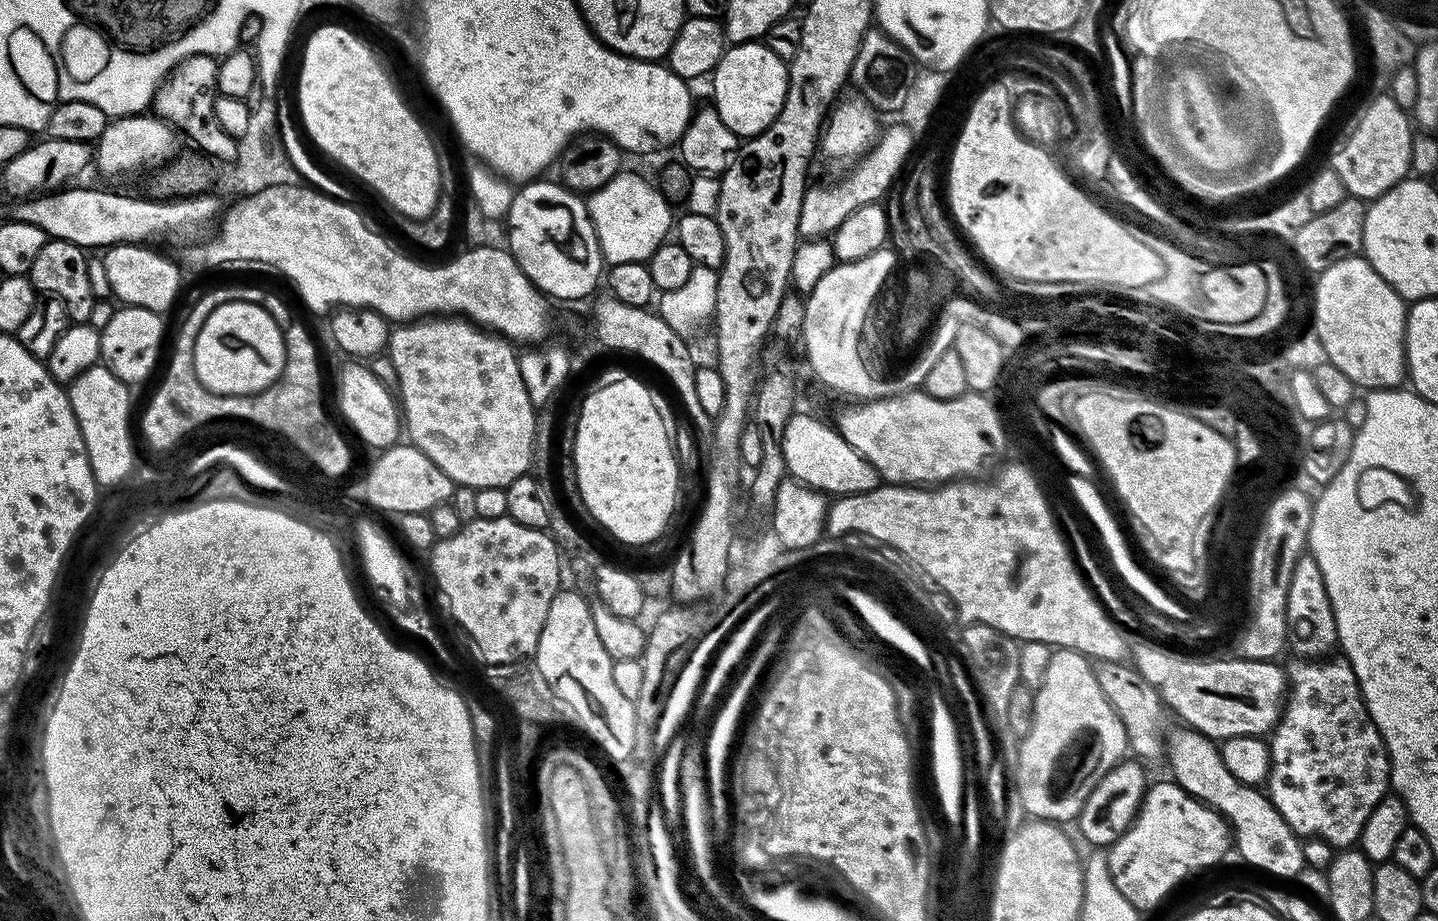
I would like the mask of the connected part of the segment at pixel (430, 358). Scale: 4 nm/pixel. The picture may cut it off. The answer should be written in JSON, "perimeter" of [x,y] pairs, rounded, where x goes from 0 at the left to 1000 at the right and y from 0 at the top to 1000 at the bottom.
{"perimeter":[[[293,345],[279,351],[272,357],[268,384],[274,393],[274,402],[277,402],[277,415],[278,416],[277,434],[280,440],[280,456],[282,461],[282,473],[284,473],[283,477],[290,486],[292,486],[293,493],[296,493],[296,496],[299,497],[303,506],[306,507],[317,528],[330,531],[353,531],[354,526],[357,524],[360,518],[365,516],[371,507],[370,482],[372,479],[373,444],[370,441],[369,430],[366,423],[366,416],[363,413],[360,382],[356,378],[358,377],[350,365],[337,358],[329,352],[325,345]]]}

